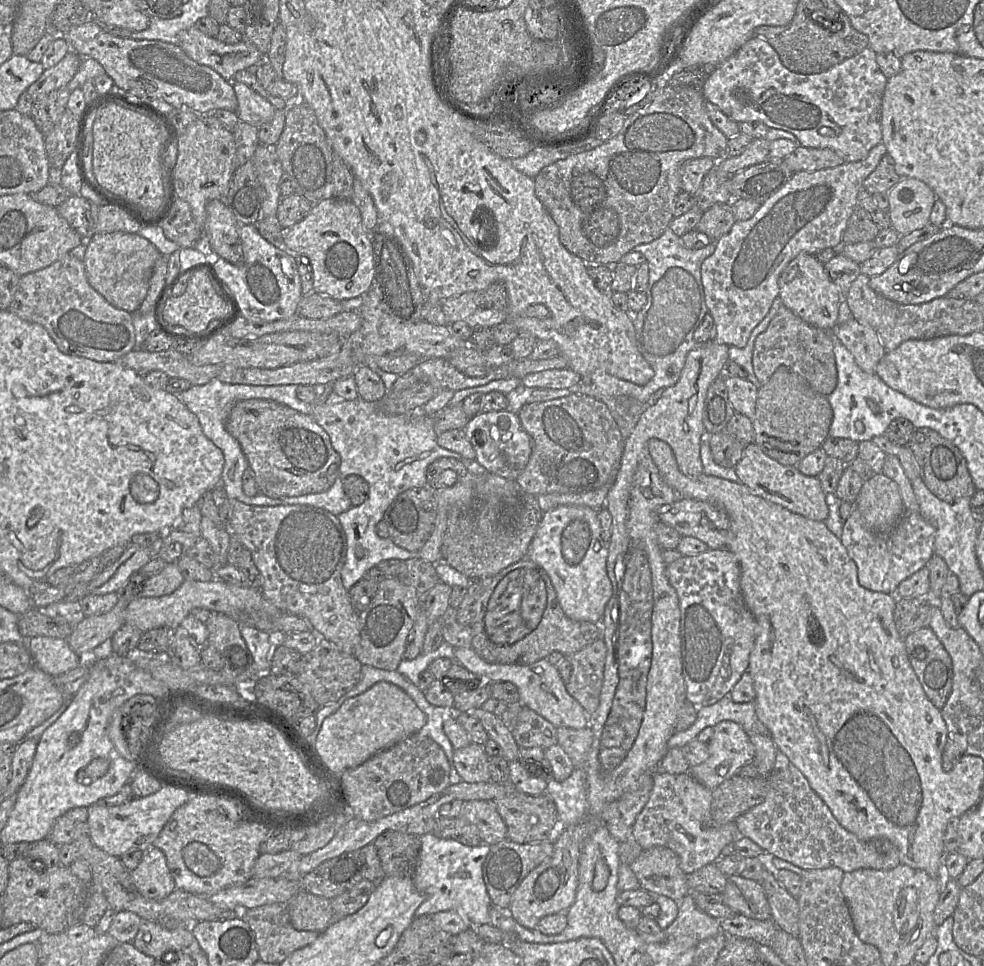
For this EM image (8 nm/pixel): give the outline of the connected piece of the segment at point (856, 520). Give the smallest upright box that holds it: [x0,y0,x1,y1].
[841,508,935,595]

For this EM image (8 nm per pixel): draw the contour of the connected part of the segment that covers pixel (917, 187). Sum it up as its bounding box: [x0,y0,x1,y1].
[888,177,936,236]

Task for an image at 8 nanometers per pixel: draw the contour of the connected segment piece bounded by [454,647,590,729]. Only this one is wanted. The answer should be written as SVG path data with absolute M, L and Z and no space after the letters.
M472 647L455 648L454 656L458 664L489 683L510 682L514 684L520 695L520 703L545 718L556 728L582 729L589 726L590 717L579 702L568 693L566 682L561 678L557 667L552 665L547 658L528 665L491 664L481 659Z

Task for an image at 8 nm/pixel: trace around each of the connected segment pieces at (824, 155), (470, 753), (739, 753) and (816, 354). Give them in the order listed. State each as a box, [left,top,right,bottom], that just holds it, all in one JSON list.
[[784,146,845,172],[453,743,490,783],[687,720,755,790],[752,306,837,396]]

